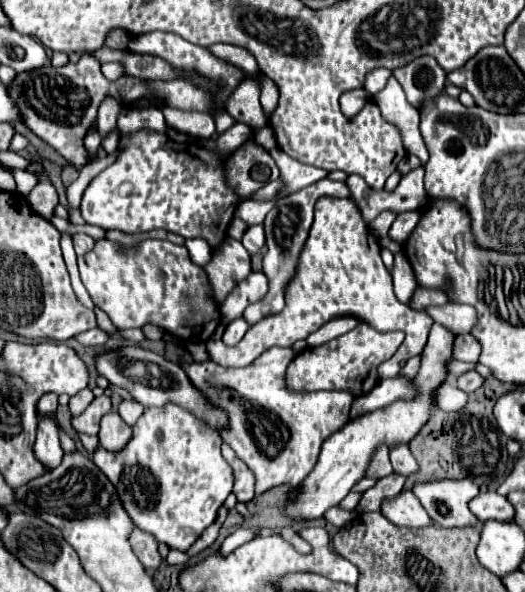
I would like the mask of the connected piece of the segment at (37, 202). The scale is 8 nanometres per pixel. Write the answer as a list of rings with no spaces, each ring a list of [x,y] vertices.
[[[39,171],[37,173],[41,177],[39,185],[29,193],[27,201],[31,205],[33,211],[37,211],[39,215],[43,215],[45,219],[51,219],[55,215],[55,207],[59,203],[59,197],[57,197],[57,191],[55,187],[51,185],[51,181],[47,179],[47,173],[45,171]]]

